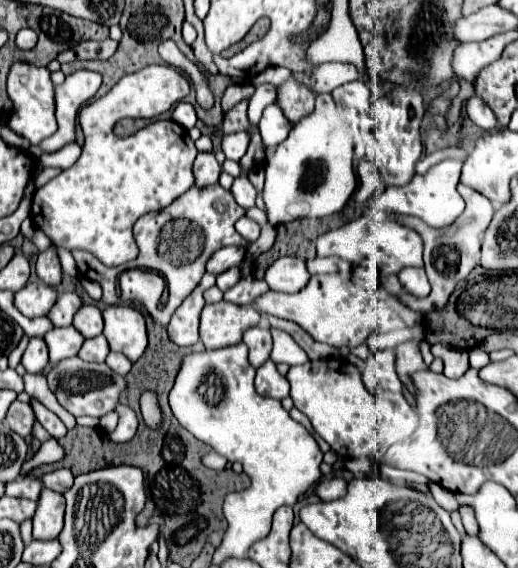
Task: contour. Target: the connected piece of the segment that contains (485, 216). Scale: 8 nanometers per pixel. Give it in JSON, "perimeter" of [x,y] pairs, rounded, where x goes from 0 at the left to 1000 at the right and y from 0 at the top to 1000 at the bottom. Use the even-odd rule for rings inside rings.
{"perimeter":[[[886,322],[882,336],[886,336],[890,347],[898,350],[898,371],[894,371],[871,396],[851,400],[851,403],[840,403],[840,400],[828,400],[828,396],[820,396],[813,386],[801,386],[801,382],[782,382],[782,386],[778,386],[778,393],[790,396],[790,400],[797,400],[797,403],[813,414],[813,421],[817,421],[817,431],[820,431],[820,477],[824,477],[824,488],[828,488],[828,498],[832,498],[832,516],[828,516],[824,523],[817,523],[817,526],[797,523],[793,516],[786,516],[786,512],[774,505],[766,484],[739,488],[739,505],[743,505],[755,519],[770,523],[770,530],[774,530],[782,540],[797,544],[797,548],[836,548],[836,544],[851,544],[851,540],[863,533],[867,519],[875,516],[878,502],[882,502],[890,491],[898,491],[898,488],[913,477],[913,470],[921,467],[921,460],[925,460],[925,452],[929,452],[932,410],[940,407],[940,400],[944,400],[944,393],[948,393],[948,386],[952,386],[956,368],[952,368],[948,354],[944,354],[936,343],[921,340],[921,336],[909,333],[909,329],[898,329],[898,326]]]}

